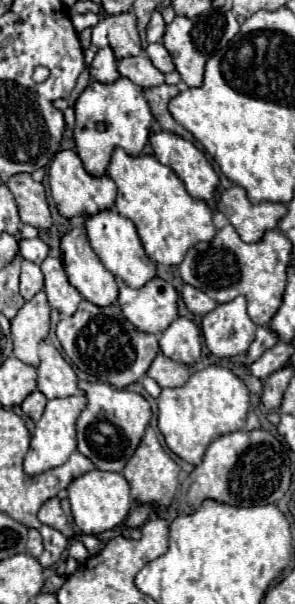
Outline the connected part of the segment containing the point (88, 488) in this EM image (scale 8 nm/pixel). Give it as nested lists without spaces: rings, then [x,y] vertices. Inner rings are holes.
[[[92,469],[82,477],[74,479],[68,487],[68,499],[70,499],[74,525],[86,535],[98,535],[102,531],[122,525],[132,509],[128,481],[120,473],[108,473],[98,469]]]

